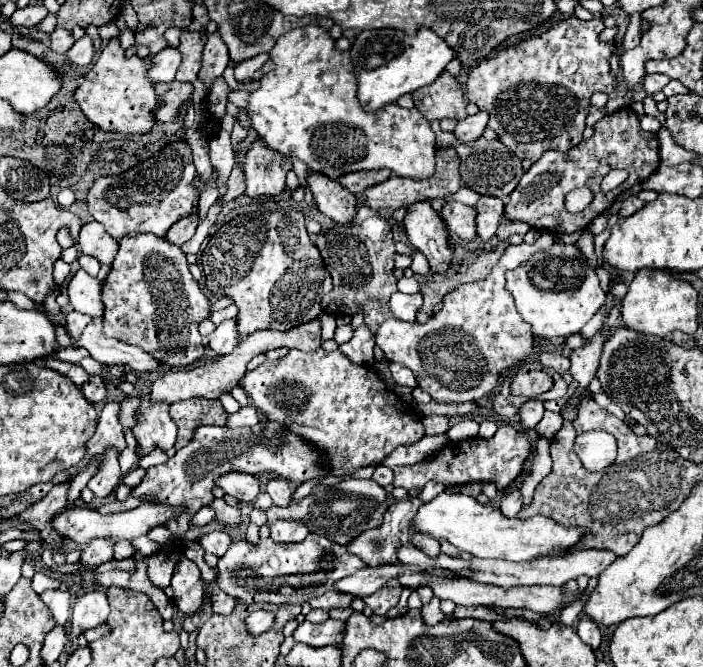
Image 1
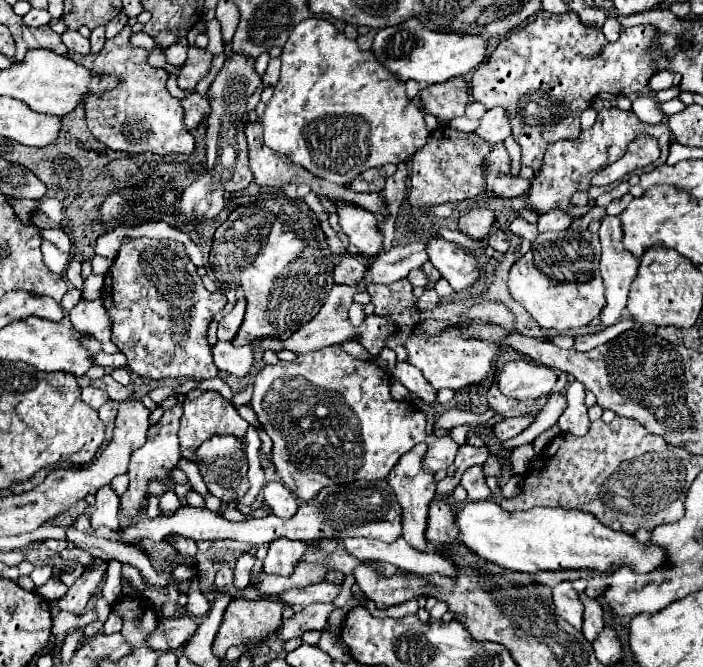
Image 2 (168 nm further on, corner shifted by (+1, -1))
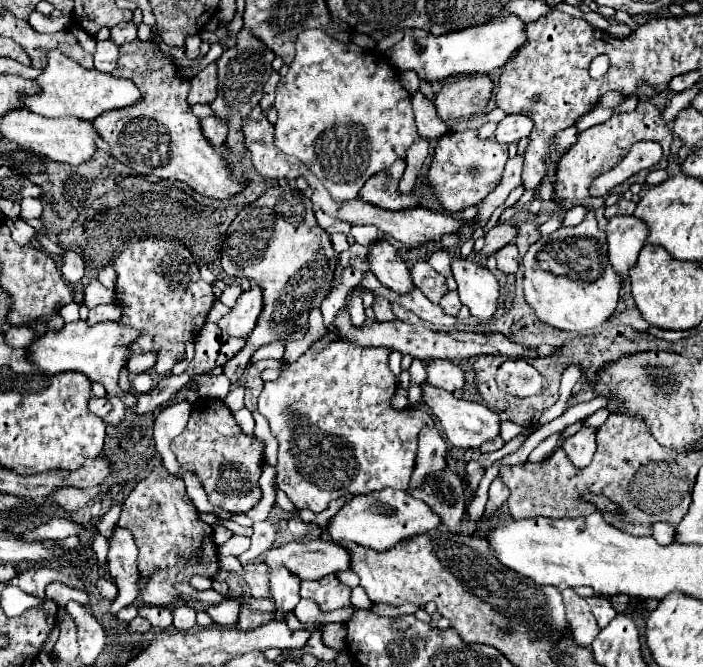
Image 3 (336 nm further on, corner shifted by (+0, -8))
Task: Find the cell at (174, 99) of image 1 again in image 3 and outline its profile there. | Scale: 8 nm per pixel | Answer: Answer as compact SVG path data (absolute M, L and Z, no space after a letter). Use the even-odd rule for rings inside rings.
M204 117L200 119L200 127L202 127L202 135L214 145L220 147L224 145L226 139L226 125L222 121L218 121L218 117Z

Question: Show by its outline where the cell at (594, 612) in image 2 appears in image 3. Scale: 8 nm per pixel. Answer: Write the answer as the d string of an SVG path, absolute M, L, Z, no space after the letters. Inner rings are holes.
M590 597L588 605L590 605L600 629L604 629L616 617L616 609L612 607L612 603L606 597Z

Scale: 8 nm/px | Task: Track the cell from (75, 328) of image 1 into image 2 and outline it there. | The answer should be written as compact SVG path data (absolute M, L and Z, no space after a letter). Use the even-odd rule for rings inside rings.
M81 300L71 312L69 318L75 326L75 330L91 332L97 340L101 340L102 351L115 353L117 346L111 342L111 318L103 306L101 300Z

